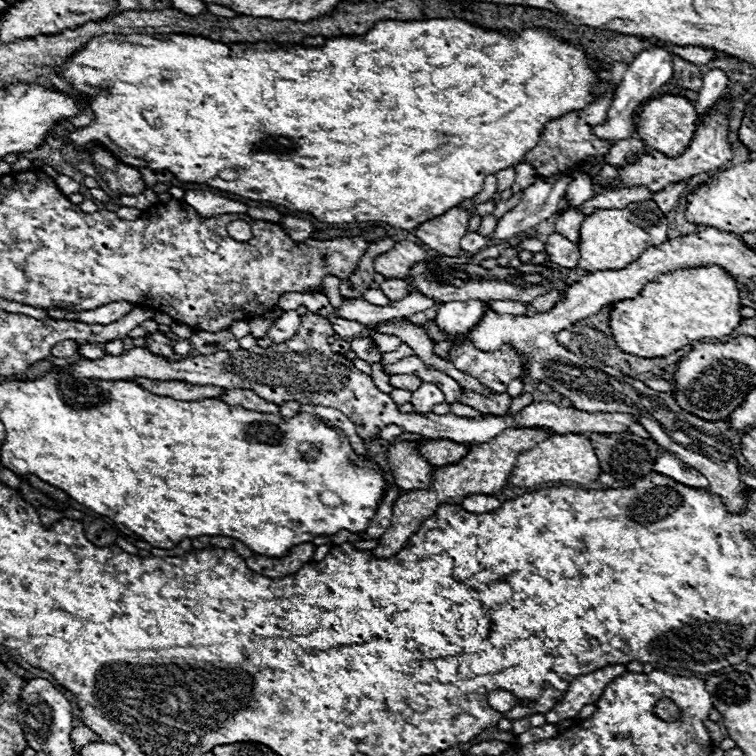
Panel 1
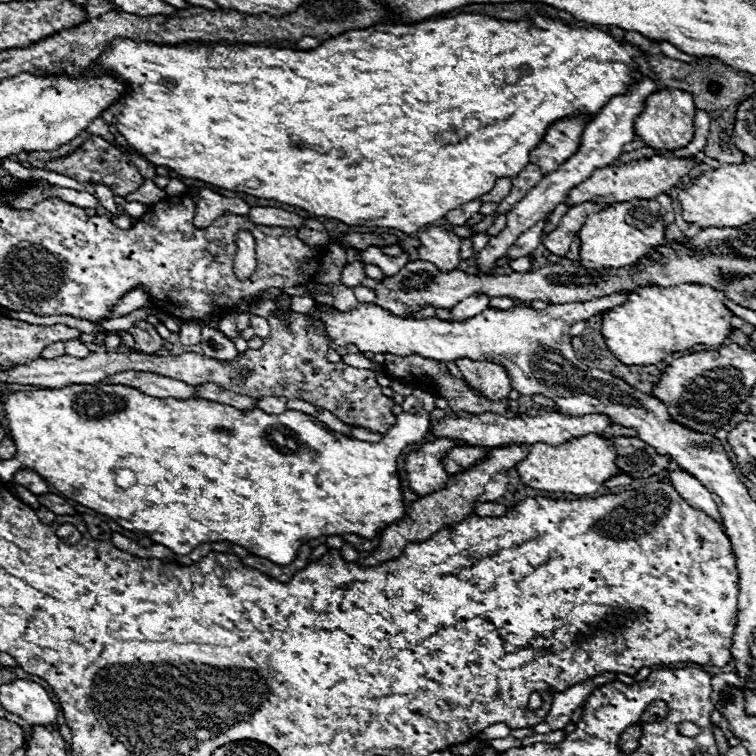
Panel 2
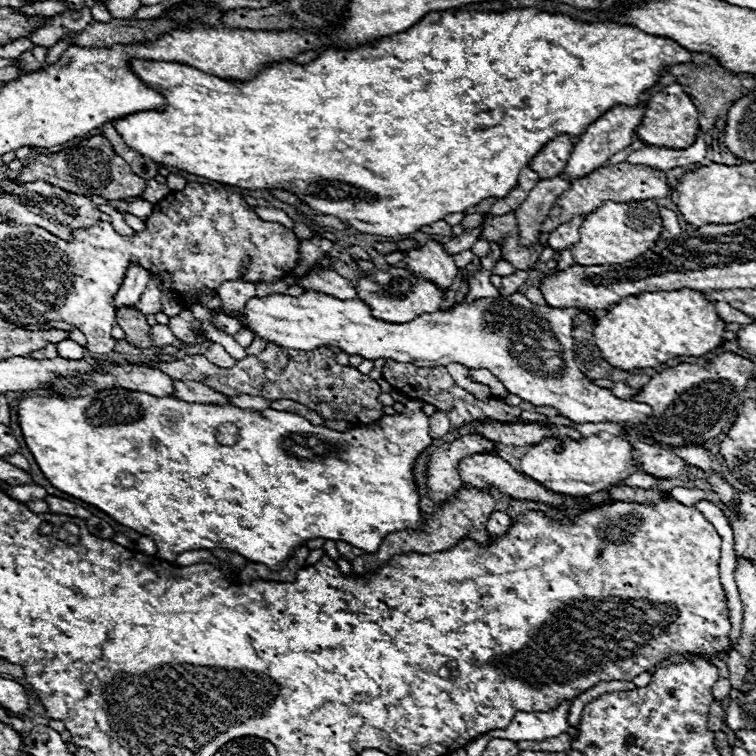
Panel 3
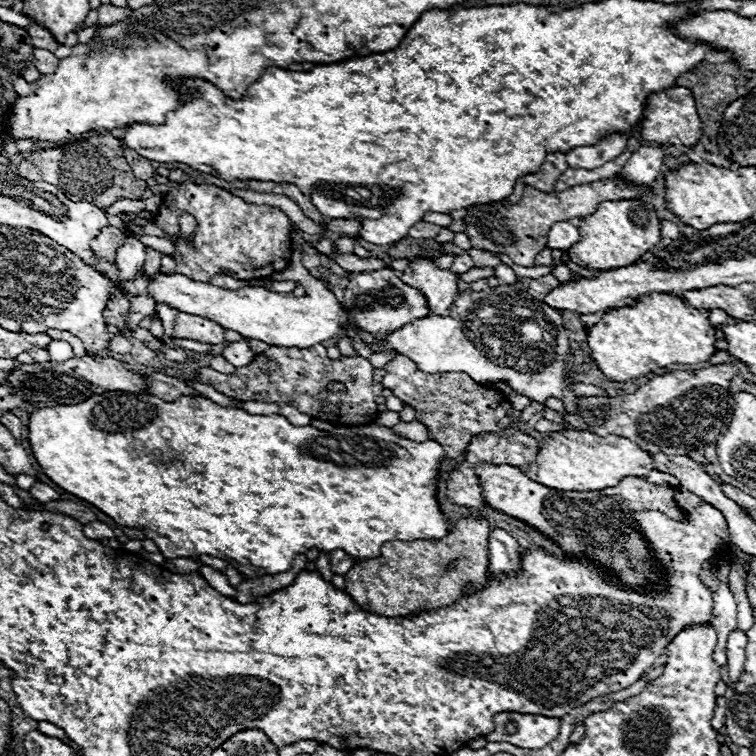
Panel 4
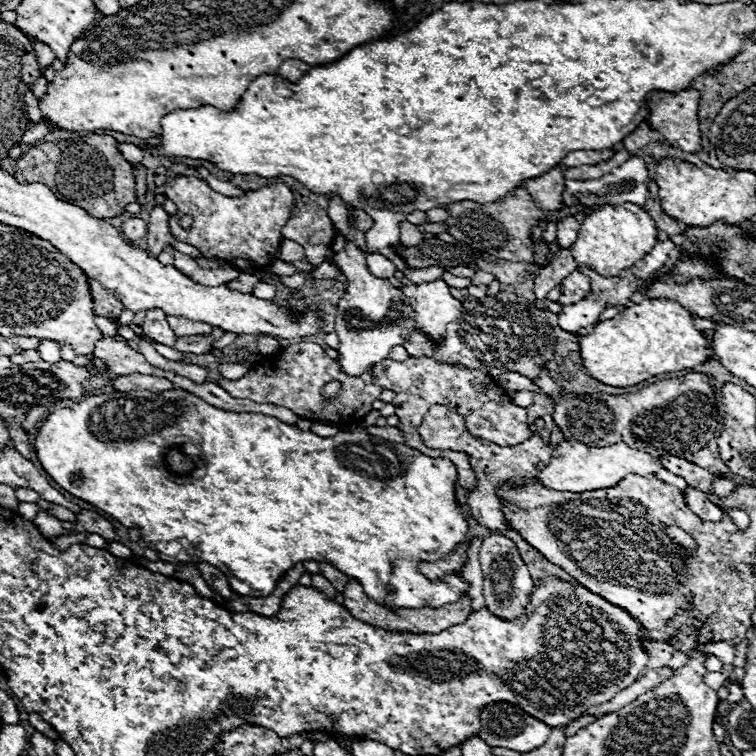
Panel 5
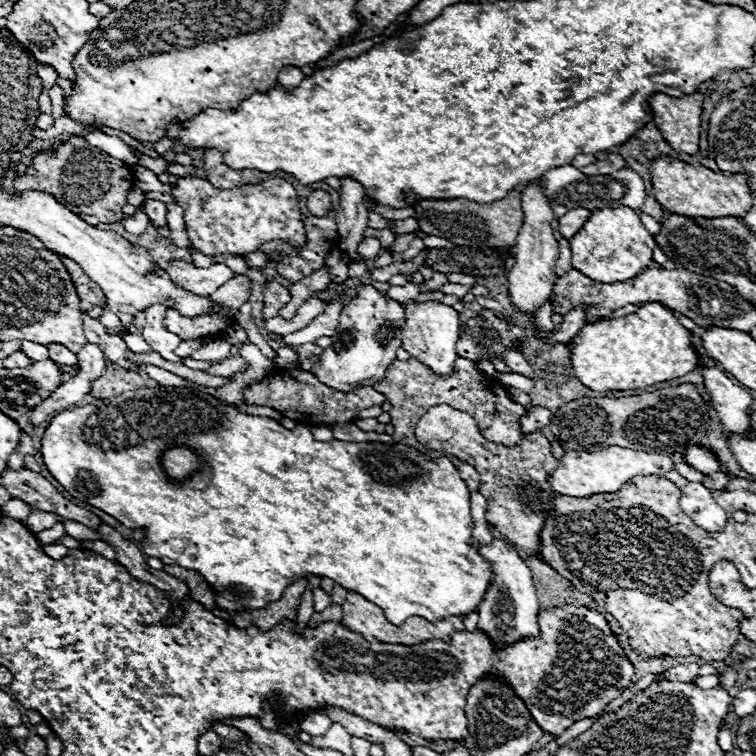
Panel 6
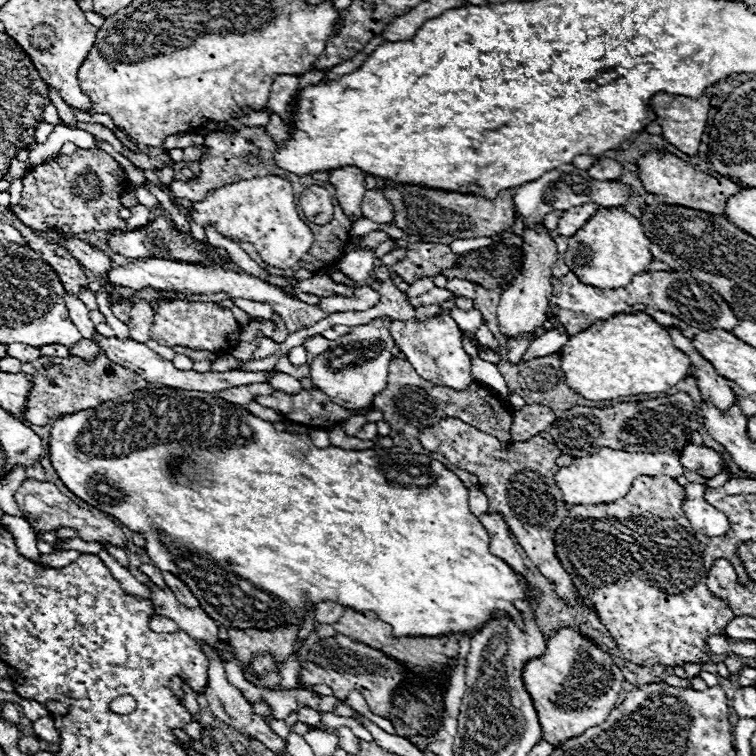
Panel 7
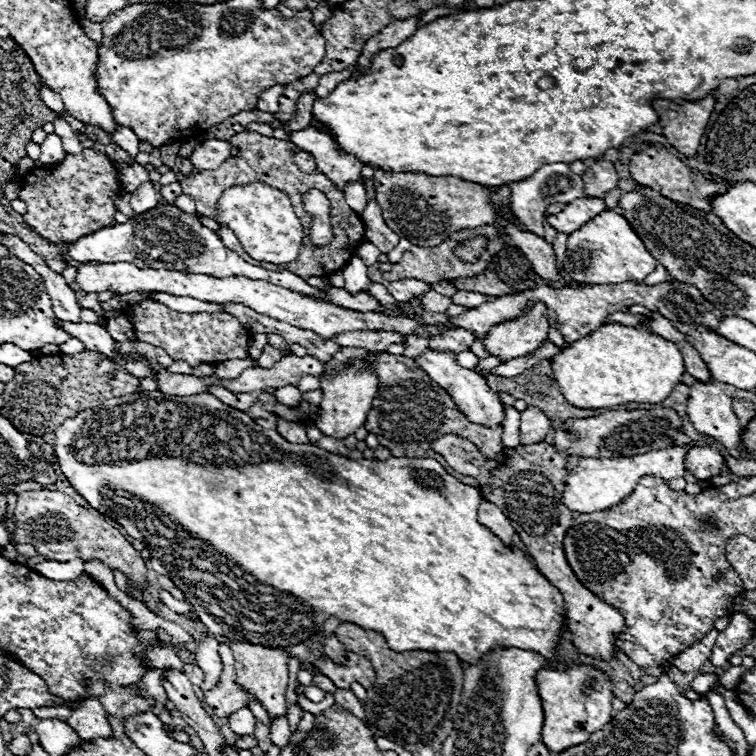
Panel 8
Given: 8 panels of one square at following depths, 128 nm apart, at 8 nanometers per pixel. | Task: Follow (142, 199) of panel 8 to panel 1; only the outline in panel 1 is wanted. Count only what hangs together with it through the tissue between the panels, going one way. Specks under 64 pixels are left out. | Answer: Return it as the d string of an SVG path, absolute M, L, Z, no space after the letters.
M114 302L100 306L98 310L84 310L84 312L70 312L70 310L46 310L48 318L60 320L78 320L87 324L109 324L116 322L120 316L128 314L134 308L130 302Z

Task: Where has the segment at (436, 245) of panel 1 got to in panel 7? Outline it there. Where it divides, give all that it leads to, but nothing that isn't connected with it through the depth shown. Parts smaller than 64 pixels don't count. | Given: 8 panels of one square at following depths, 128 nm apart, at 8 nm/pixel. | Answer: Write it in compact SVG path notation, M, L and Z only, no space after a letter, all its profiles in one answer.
M440 312L428 320L396 320L390 326L396 346L406 354L412 366L422 378L438 386L448 386L454 390L466 388L474 378L470 374L470 358L462 348L462 332L452 320L450 312Z

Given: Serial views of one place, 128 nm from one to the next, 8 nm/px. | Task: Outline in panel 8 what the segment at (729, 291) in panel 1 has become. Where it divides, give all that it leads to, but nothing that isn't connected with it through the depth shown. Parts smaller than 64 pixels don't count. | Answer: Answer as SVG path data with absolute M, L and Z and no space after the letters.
M608 322L598 326L594 334L572 342L560 354L552 358L554 378L558 380L558 388L564 398L578 408L612 408L626 402L660 402L664 400L676 384L682 382L684 362L678 346L662 336L650 334L644 326L624 326L618 322Z

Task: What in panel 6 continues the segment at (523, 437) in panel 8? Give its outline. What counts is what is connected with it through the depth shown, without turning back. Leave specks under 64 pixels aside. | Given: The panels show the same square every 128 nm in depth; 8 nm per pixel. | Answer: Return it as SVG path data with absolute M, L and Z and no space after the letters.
M546 408L530 410L530 412L522 418L522 430L524 430L524 434L530 434L530 432L536 432L536 430L542 430L544 426L550 424L550 418L552 418L552 412L546 410Z

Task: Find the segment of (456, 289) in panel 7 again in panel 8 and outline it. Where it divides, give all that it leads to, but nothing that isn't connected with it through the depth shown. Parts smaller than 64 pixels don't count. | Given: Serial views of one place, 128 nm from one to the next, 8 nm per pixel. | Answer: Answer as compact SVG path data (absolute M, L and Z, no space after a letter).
M456 290L456 294L452 296L454 304L462 304L468 308L478 308L480 304L484 304L488 298L482 294L474 294L474 292L464 292L464 290Z

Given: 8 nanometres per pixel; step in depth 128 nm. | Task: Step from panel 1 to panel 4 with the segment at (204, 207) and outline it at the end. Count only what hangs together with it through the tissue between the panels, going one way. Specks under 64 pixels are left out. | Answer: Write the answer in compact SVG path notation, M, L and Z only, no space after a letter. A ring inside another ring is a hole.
M291 228L292 258L288 268L282 272L275 272L269 277L271 280L294 280L305 288L306 296L290 296L290 294L278 294L264 288L244 288L244 290L222 290L208 282L196 282L182 274L158 274L152 282L148 282L148 276L140 276L138 280L132 280L126 284L126 296L138 296L142 292L154 294L156 302L166 302L172 308L178 308L186 314L196 314L210 318L224 326L226 330L240 332L246 338L262 340L270 346L280 348L310 348L316 344L322 344L330 338L344 336L344 324L348 322L348 310L336 300L336 296L316 278L312 278L309 270L302 265L302 248L305 243L303 233ZM496 286L484 292L466 290L458 294L448 316L418 318L418 322L388 334L384 344L364 330L356 334L362 342L370 344L374 352L392 350L402 354L416 362L426 374L466 372L482 384L506 382L512 392L532 402L544 404L546 398L558 398L566 402L566 412L572 414L578 410L580 396L572 392L572 384L566 378L564 356L570 350L570 338L564 328L564 318L556 308L532 298L524 290L512 286Z

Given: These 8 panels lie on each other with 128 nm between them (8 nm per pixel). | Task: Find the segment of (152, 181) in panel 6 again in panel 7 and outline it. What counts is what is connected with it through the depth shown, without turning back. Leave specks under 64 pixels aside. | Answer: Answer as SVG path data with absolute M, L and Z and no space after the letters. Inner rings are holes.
M244 128L236 134L226 134L226 132L212 132L204 138L204 146L206 146L206 158L202 158L202 164L200 164L200 170L202 174L196 178L196 180L188 180L188 182L182 182L182 180L176 180L172 184L168 184L168 190L178 196L178 198L188 198L188 200L202 200L204 194L208 190L216 190L220 186L226 186L226 184L234 184L234 182L240 182L240 180L252 180L252 178L260 178L260 176L280 176L280 178L286 178L292 188L294 188L294 196L298 198L300 192L312 184L320 184L324 186L326 190L334 192L334 186L330 186L330 182L318 182L310 176L306 178L298 178L296 174L290 174L282 168L278 168L274 164L274 152L276 152L276 144L272 140L272 136L266 134L264 128ZM248 154L254 154L258 158L262 158L262 164L258 164L254 158L250 158Z

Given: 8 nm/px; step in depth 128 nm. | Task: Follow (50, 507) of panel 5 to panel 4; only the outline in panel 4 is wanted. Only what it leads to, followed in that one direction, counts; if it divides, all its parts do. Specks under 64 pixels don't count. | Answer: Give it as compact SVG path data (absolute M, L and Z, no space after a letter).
M36 482L36 484L28 490L28 494L30 494L34 500L38 500L40 504L46 504L46 502L50 502L50 500L58 500L56 490L50 488L48 484L42 484L42 482Z

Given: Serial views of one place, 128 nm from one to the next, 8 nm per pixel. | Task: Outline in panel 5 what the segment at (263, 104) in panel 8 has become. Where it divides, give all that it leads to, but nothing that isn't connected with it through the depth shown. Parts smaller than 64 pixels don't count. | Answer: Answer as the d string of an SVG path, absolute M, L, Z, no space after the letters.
M286 60L282 66L280 66L280 70L278 70L278 74L280 76L284 76L284 78L288 78L288 80L292 80L292 82L296 82L306 70L310 70L312 66L310 64L304 64L304 62L298 62L298 60Z

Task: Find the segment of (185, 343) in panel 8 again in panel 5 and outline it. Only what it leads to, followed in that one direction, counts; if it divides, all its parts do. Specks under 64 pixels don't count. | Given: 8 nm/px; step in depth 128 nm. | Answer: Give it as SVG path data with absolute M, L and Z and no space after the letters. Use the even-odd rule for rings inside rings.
M240 272L240 276L232 282L228 282L230 288L236 288L240 292L252 292L254 284L260 282L260 276L256 272ZM168 316L166 320L176 336L208 336L212 332L212 326L204 322L194 322L178 316Z

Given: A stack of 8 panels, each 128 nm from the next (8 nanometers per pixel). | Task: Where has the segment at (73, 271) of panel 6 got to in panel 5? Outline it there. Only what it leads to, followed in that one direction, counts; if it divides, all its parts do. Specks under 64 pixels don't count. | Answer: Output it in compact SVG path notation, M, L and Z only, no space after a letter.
M90 280L90 286L92 286L92 294L94 294L94 312L96 312L96 316L116 320L124 312L122 302L118 302L118 298L114 298L114 294L110 294L110 290L106 290L96 280Z

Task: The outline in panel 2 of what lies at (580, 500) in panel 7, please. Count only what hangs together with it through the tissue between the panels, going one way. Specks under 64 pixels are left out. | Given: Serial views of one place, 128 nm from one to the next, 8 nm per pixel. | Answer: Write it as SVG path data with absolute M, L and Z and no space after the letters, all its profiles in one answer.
M588 434L586 438L572 438L570 442L562 442L562 446L546 446L540 442L530 446L528 452L530 454L516 464L516 472L526 486L538 490L570 492L576 496L584 496L596 492L604 484L604 480L618 474L618 466L614 464L614 448L604 436L596 434Z

